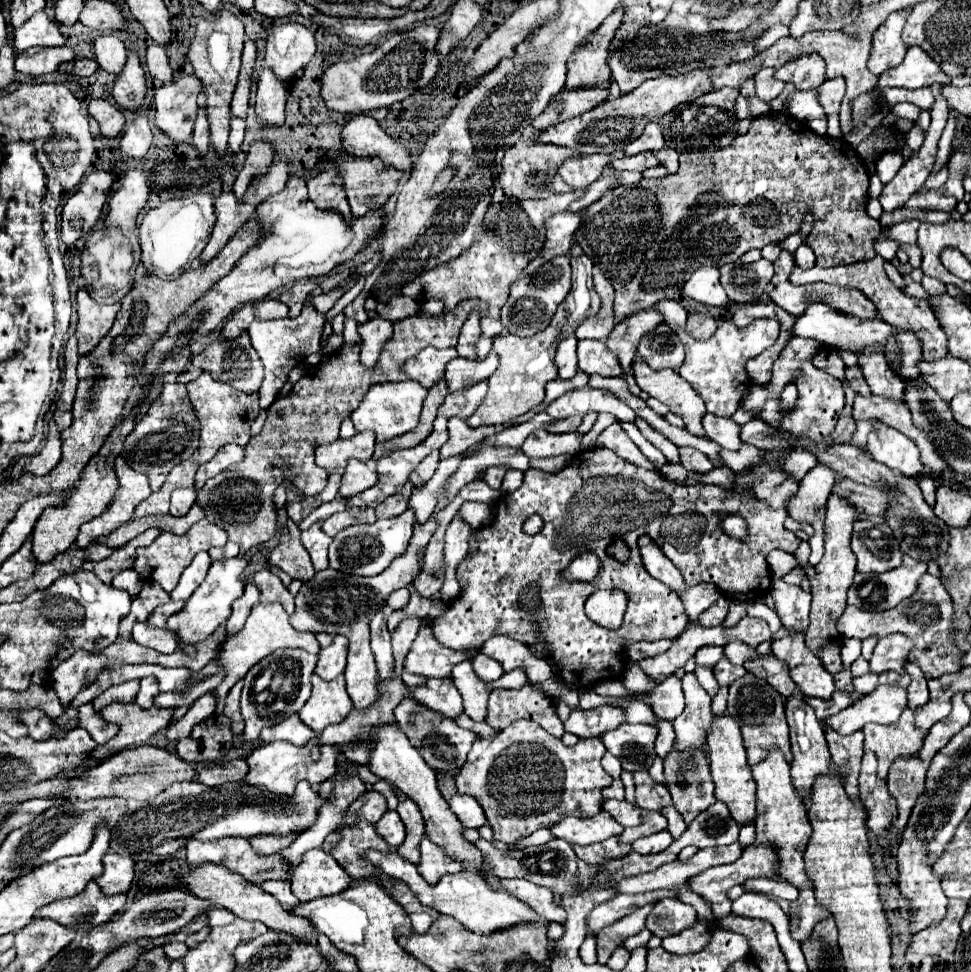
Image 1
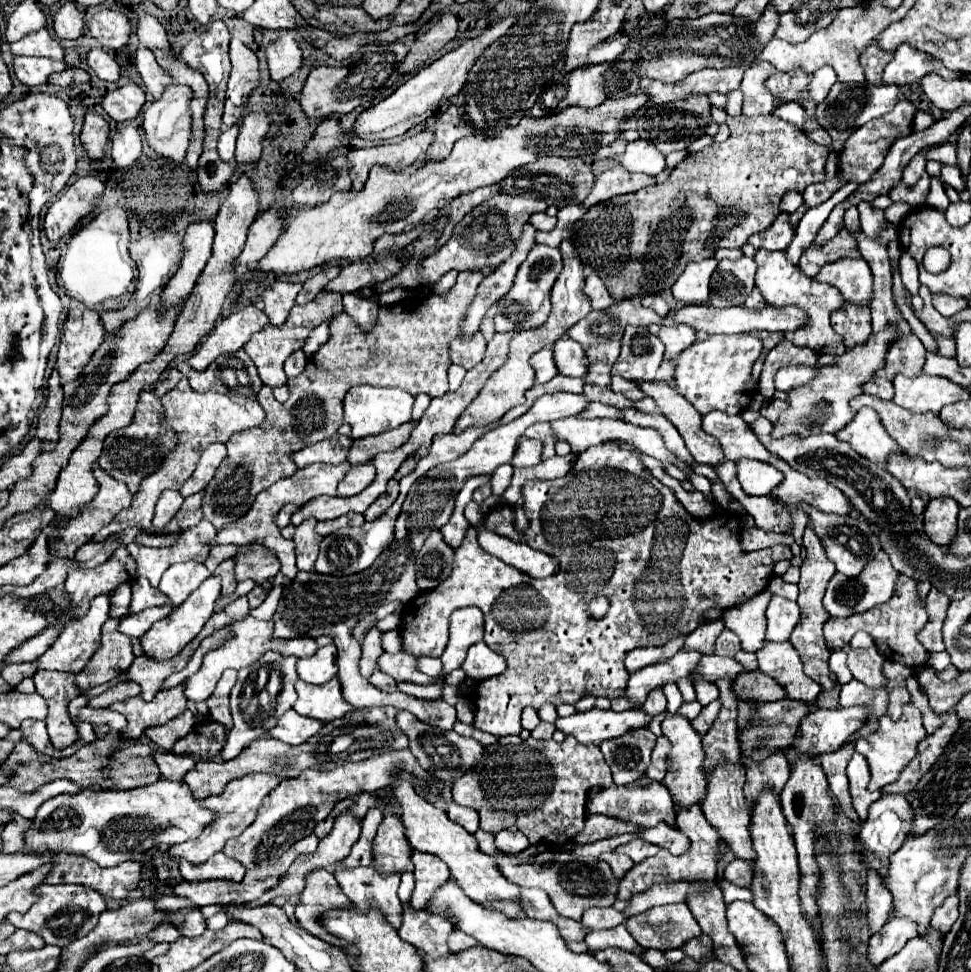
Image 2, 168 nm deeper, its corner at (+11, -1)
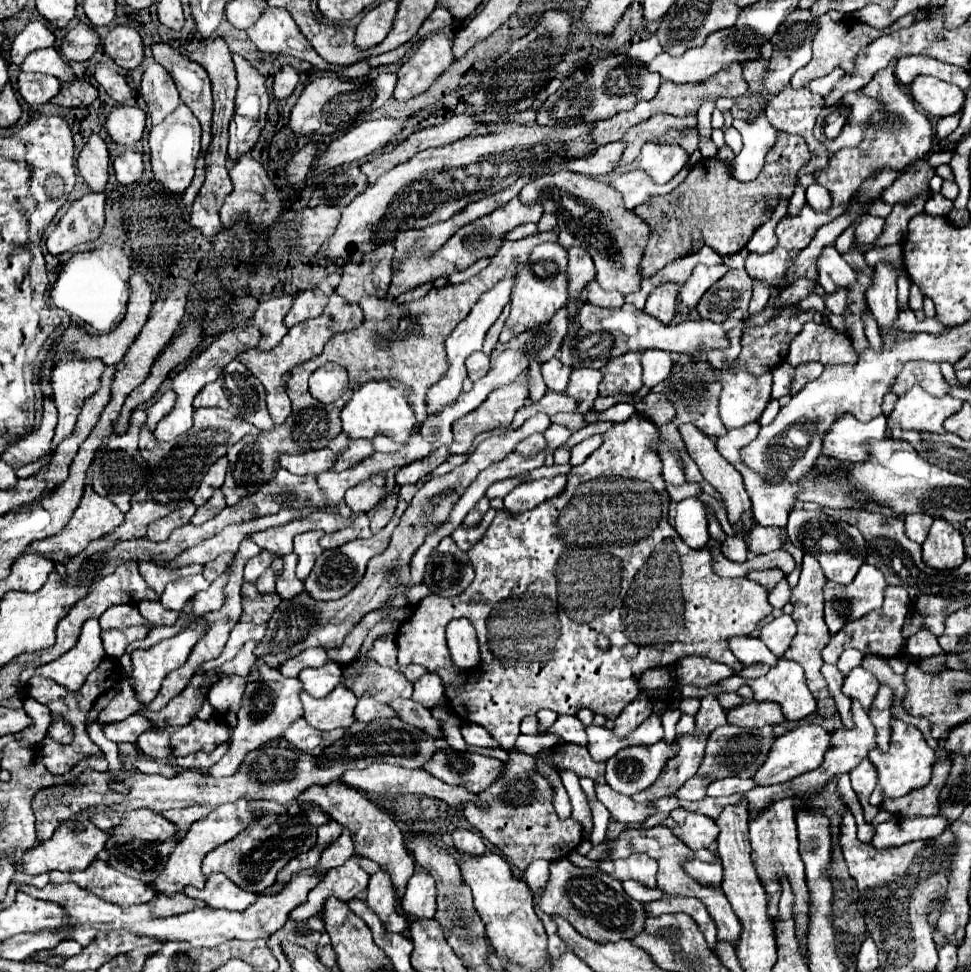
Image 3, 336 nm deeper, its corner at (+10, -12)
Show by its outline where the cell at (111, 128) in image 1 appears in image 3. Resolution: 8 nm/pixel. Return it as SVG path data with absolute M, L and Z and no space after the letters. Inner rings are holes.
M92 134L78 156L78 170L94 192L104 192L108 182L108 164L110 158L106 142L98 134Z

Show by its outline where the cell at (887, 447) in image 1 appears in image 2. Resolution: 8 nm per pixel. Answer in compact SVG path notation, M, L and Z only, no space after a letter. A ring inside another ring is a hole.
M871 407L861 409L855 419L837 433L837 437L841 441L847 441L861 457L867 457L873 463L885 463L889 459L889 453L899 449Z

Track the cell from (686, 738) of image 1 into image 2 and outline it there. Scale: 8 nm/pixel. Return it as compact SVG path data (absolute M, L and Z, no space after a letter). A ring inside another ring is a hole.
M667 715L661 727L663 727L663 735L671 741L671 751L667 759L669 771L663 783L667 785L673 801L681 801L681 805L701 805L701 801L705 799L705 785L707 785L705 773L699 769L705 759L705 753L701 749L701 735L691 727L689 719L681 715Z

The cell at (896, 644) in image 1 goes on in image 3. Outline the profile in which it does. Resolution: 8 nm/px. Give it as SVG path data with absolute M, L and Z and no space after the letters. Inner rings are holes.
M856 666L846 678L844 678L844 688L842 692L850 698L860 700L860 704L870 710L874 696L878 692L878 680L874 678L874 674L870 674L868 670L864 670L862 666Z

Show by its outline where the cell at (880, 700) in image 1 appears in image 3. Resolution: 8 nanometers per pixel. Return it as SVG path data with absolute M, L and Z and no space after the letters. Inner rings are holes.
M804 724L804 726L798 726L790 732L786 732L784 736L780 736L774 742L774 748L770 750L766 764L754 774L754 780L760 786L768 786L768 784L780 784L780 782L792 780L804 772L816 770L824 762L824 754L830 750L830 738L832 738L832 732L824 730L818 724Z

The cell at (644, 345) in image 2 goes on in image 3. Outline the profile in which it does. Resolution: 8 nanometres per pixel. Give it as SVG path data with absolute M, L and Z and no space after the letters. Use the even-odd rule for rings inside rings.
M626 352L604 366L600 396L612 396L618 392L636 394L640 388L642 388L640 352Z

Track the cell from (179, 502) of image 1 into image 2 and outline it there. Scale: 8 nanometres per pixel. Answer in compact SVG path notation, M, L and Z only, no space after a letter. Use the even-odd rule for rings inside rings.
M163 491L159 501L157 501L157 507L155 507L155 517L153 517L153 525L155 527L165 527L173 517L175 513L179 511L183 503L183 497L179 491Z

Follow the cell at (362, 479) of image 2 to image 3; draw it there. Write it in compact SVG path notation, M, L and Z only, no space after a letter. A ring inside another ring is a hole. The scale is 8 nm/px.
M380 472L380 474L374 474L370 476L370 480L350 488L346 492L346 504L352 512L368 512L372 508L378 506L378 502L386 496L384 492L384 482L386 482L386 474Z

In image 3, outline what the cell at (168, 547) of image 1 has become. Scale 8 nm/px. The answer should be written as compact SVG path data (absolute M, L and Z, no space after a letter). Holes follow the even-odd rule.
M140 562L140 574L144 576L146 584L160 596L164 592L164 586L172 580L178 580L186 574L200 574L204 570L204 566L200 564L190 564L184 568L168 568L162 566L158 562Z

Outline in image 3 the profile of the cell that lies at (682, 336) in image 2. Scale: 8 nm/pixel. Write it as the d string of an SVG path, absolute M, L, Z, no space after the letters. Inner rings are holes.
M646 350L642 352L642 370L644 370L644 384L642 392L638 392L640 398L644 398L654 386L662 384L672 368L676 366L676 356L666 350Z

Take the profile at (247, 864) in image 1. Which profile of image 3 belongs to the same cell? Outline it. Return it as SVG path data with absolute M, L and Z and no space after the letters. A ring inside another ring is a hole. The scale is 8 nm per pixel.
M220 872L208 876L206 886L202 890L188 886L186 894L192 898L206 900L212 908L226 908L226 910L246 910L256 900L254 892L246 892L238 888L230 878L226 878Z

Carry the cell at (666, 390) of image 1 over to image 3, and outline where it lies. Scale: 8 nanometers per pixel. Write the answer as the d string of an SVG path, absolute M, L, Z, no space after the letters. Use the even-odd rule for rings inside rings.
M682 424L680 428L680 434L682 434L682 440L686 444L686 450L688 454L692 456L692 460L698 464L704 480L708 480L724 498L726 502L726 510L728 510L728 520L732 522L732 526L742 532L742 522L740 522L740 516L746 508L750 508L750 498L746 496L746 490L742 488L742 476L736 468L730 468L730 464L726 464L726 460L722 460L722 456L718 456L718 450L714 448L714 440L710 436L706 436L702 430L698 430L694 424Z

